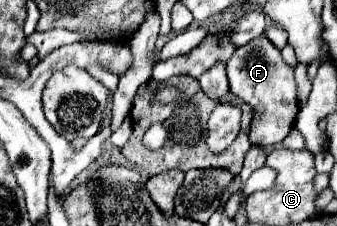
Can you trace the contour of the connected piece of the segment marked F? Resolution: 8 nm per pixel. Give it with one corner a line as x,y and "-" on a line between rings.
265,36
251,40
249,44
237,48
227,60
227,78
231,92
251,104
256,112
249,130
251,144
269,146
281,142
293,128
299,112
295,74
293,68
283,62
281,50
275,48

